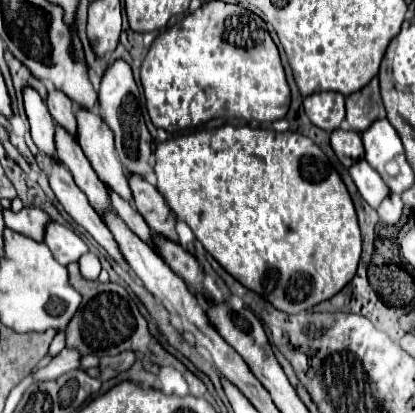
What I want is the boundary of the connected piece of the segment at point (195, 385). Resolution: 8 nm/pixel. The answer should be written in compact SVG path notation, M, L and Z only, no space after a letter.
M186 371L186 381L188 381L190 393L192 393L194 397L202 397L202 395L206 393L206 385L204 385L196 375L192 375L190 371Z

